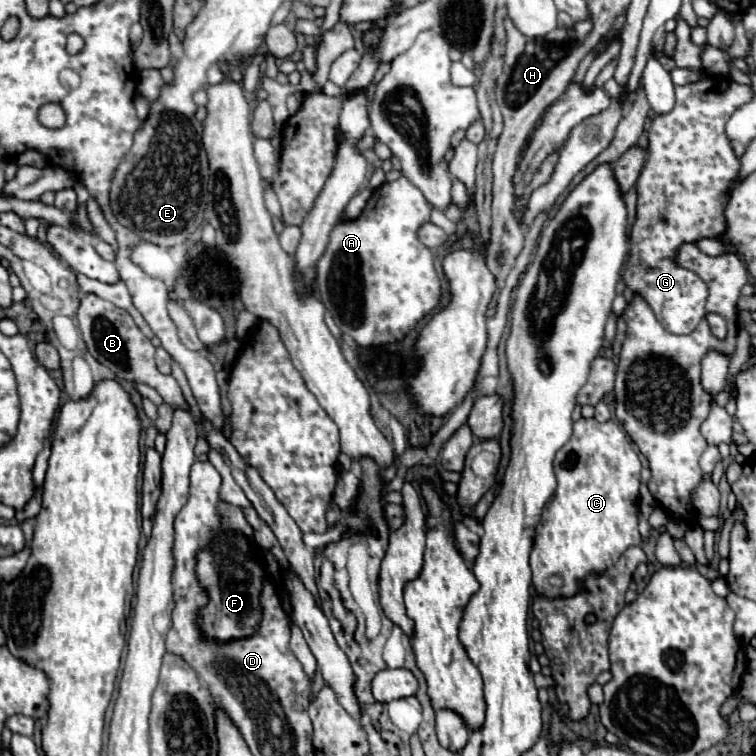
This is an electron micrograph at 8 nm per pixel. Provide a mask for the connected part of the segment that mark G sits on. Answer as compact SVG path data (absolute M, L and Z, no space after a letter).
M703 74L699 82L691 82L685 86L675 86L677 104L671 112L663 116L655 116L649 130L649 146L647 146L647 162L635 184L637 190L637 216L631 228L631 246L629 260L623 272L625 284L639 294L655 312L657 320L671 334L689 334L697 328L699 320L705 318L705 302L707 302L707 286L705 282L691 270L681 268L675 262L675 254L681 244L695 244L699 238L719 238L725 234L725 206L731 198L733 188L737 186L735 178L739 174L741 162L735 156L731 142L725 134L725 124L731 114L749 104L753 100L753 88L747 84L737 84L729 78L719 80L715 76Z

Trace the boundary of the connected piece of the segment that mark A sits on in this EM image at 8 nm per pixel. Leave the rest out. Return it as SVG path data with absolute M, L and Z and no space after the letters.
M399 176L395 182L385 182L381 188L373 190L373 196L359 218L339 222L333 228L329 246L317 264L317 296L331 312L341 332L355 338L361 348L403 340L419 320L439 306L441 280L433 264L433 252L417 238L417 230L429 222L429 214L431 206L423 192L419 192L405 176Z

